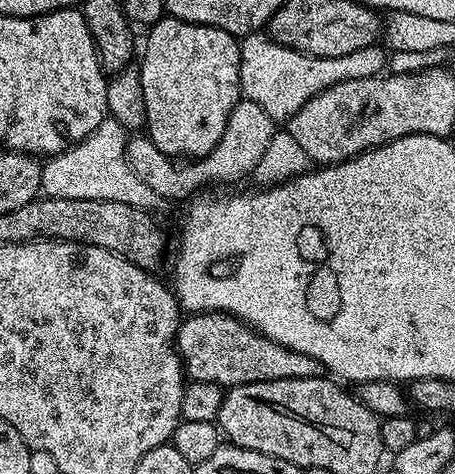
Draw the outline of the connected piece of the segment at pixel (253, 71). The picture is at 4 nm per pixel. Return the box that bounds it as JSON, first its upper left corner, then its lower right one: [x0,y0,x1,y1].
[239,32,388,123]

